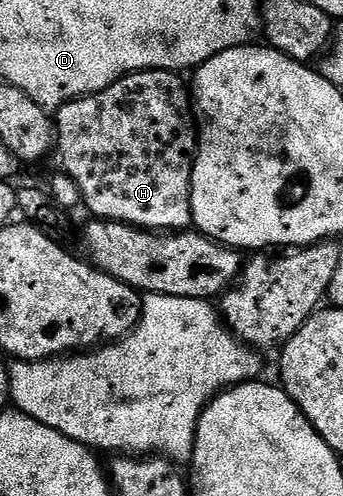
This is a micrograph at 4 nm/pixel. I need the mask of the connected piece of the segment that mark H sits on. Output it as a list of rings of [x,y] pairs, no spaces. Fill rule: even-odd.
[[[145,69],[142,73],[132,73],[126,77],[122,77],[113,82],[111,87],[107,87],[103,91],[98,93],[93,93],[89,97],[79,97],[76,101],[69,101],[66,105],[61,106],[60,109],[56,110],[55,113],[55,157],[57,153],[57,161],[61,166],[59,166],[60,172],[65,173],[70,176],[71,179],[78,184],[81,188],[81,200],[83,202],[84,208],[89,208],[94,218],[103,221],[121,221],[125,225],[136,225],[139,229],[151,229],[154,231],[185,231],[193,225],[193,212],[191,211],[191,183],[193,182],[193,159],[197,151],[197,135],[198,130],[195,128],[195,113],[191,108],[191,93],[185,90],[185,85],[180,81],[178,74],[176,72],[167,69]]]

